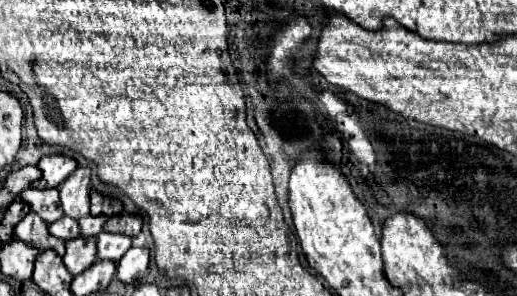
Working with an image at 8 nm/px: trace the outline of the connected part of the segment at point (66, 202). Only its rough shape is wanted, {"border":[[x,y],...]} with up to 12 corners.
{"border":[[89,168],[59,186],[65,216],[89,216]]}

